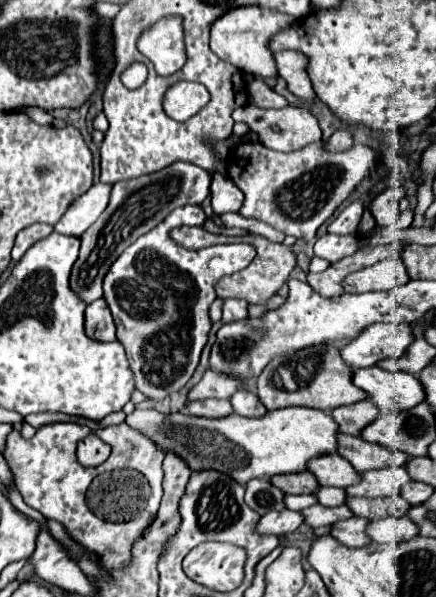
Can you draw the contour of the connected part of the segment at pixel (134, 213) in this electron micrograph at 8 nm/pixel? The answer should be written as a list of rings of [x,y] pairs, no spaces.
[[[176,162],[160,172],[140,176],[134,180],[118,182],[112,186],[110,202],[100,218],[80,236],[80,256],[72,268],[70,288],[84,300],[92,302],[102,298],[102,280],[112,266],[112,262],[140,238],[160,224],[174,208],[186,204],[202,204],[210,192],[210,174],[188,162]]]

